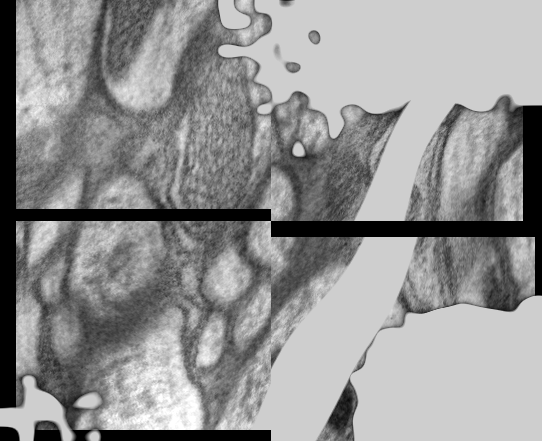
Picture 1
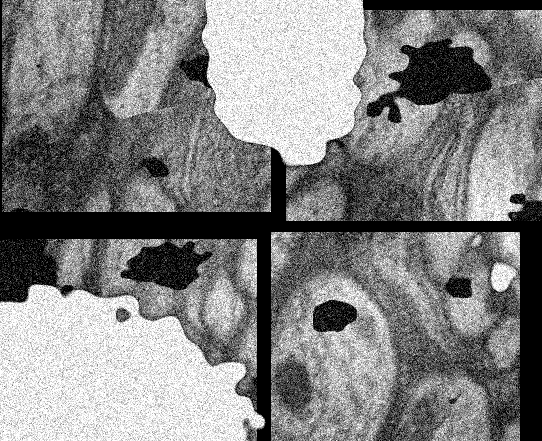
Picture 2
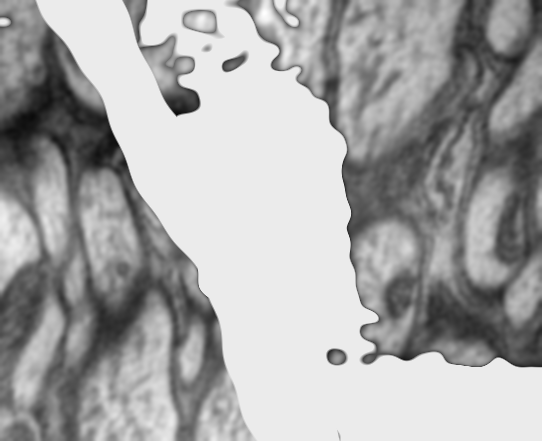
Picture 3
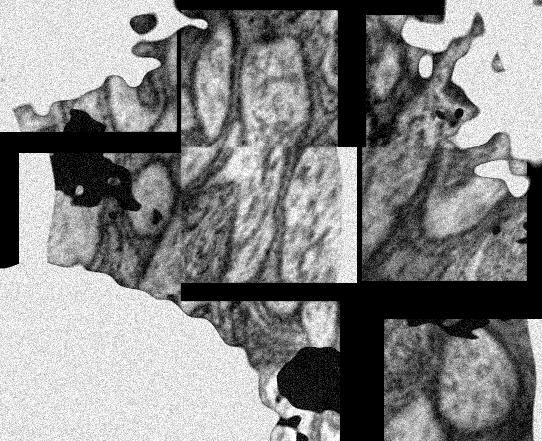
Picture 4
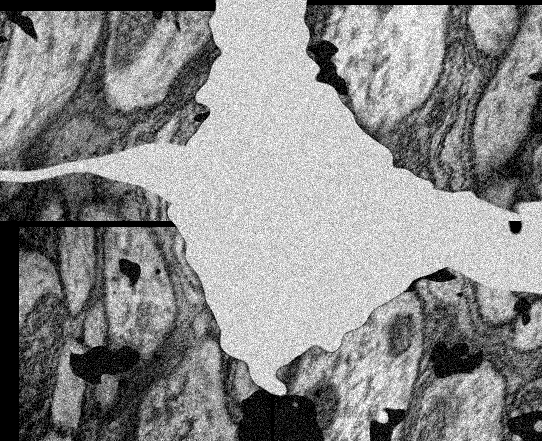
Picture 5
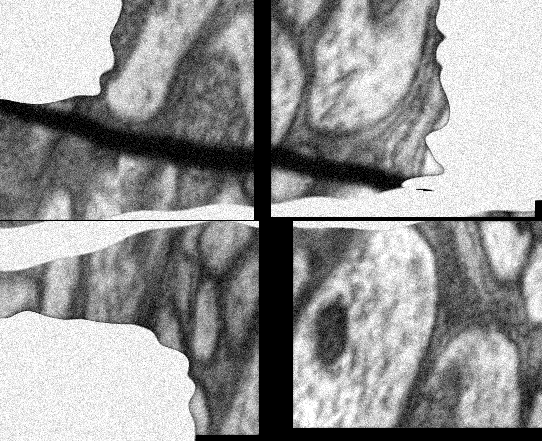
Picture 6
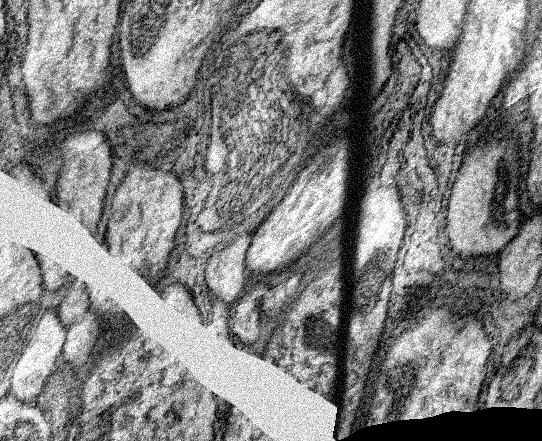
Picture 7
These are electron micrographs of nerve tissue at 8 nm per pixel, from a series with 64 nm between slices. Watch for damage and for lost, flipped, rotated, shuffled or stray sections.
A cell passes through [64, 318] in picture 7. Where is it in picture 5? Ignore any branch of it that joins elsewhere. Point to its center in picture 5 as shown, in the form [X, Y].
[95, 331]

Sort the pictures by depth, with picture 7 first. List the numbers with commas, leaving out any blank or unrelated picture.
7, 3, 4, 5, 1, 2, 6

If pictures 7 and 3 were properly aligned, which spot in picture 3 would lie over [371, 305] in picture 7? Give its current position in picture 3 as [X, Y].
[401, 306]

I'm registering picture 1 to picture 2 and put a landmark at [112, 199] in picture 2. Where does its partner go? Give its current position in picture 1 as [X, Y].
[83, 200]

